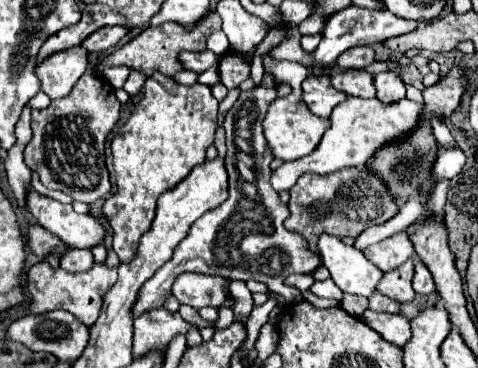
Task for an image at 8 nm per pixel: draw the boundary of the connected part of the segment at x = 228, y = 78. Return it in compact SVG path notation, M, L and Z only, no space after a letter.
M227 51L219 57L219 81L231 91L251 79L251 61L239 51Z

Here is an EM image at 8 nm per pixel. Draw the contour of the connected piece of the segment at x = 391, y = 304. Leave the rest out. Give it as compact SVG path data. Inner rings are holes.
M375 293L369 297L369 309L373 311L383 311L383 313L399 313L401 311L401 305L397 301L391 301L387 299L385 295L381 293Z

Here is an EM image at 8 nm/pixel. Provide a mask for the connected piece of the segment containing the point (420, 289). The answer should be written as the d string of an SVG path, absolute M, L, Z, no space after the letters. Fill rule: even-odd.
M421 259L415 261L415 277L413 277L413 289L421 295L433 293L435 291L435 283L431 277L431 271L425 267L425 263Z

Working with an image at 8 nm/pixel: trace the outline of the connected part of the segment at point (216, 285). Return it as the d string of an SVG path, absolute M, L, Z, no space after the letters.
M183 273L173 283L173 297L181 305L191 305L195 309L201 307L219 307L223 299L227 299L223 291L225 279L211 277L203 273Z

